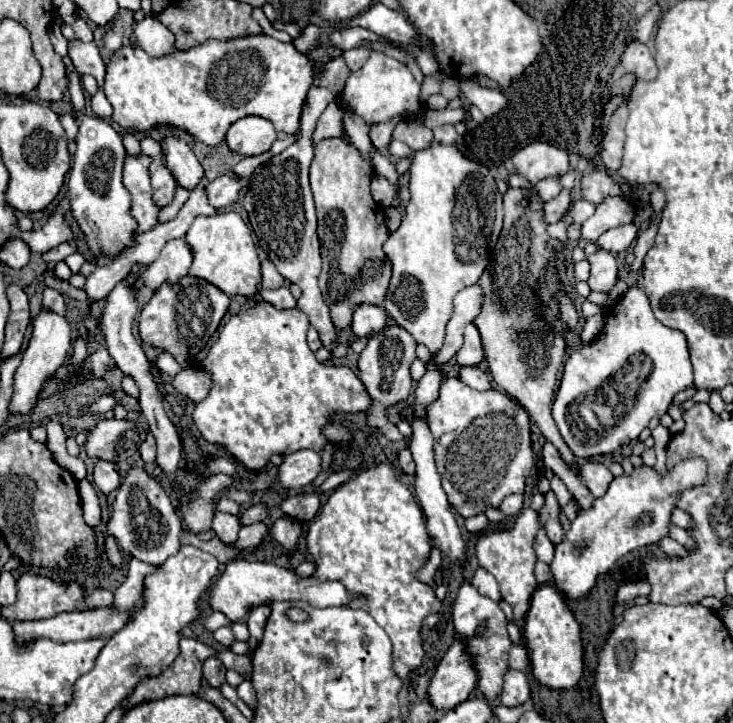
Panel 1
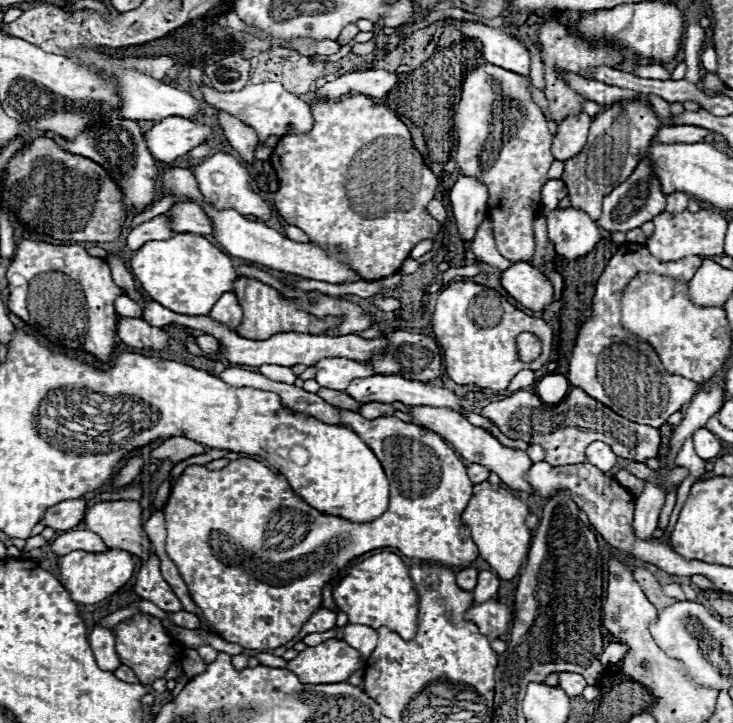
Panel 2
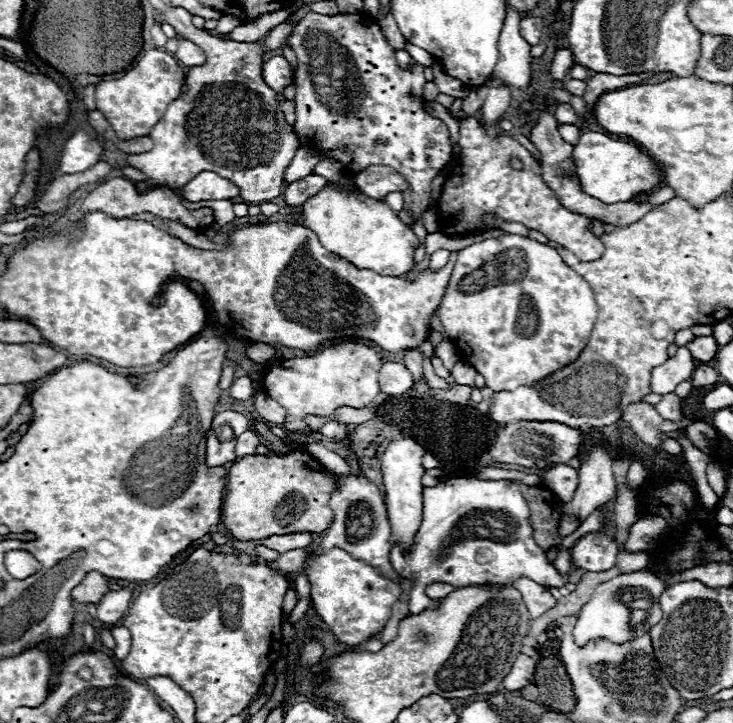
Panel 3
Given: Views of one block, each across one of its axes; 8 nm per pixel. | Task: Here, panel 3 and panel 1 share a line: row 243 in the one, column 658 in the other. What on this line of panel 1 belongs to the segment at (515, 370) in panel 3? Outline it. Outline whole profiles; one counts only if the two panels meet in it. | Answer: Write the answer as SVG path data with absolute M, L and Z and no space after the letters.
M702 458L682 460L682 464L674 466L674 470L664 476L654 468L638 466L632 474L614 478L608 492L598 498L590 510L582 510L576 516L564 542L556 546L554 560L550 562L554 586L570 600L584 600L594 588L598 576L612 570L624 554L652 546L666 536L678 492L704 484L704 480L706 462Z

